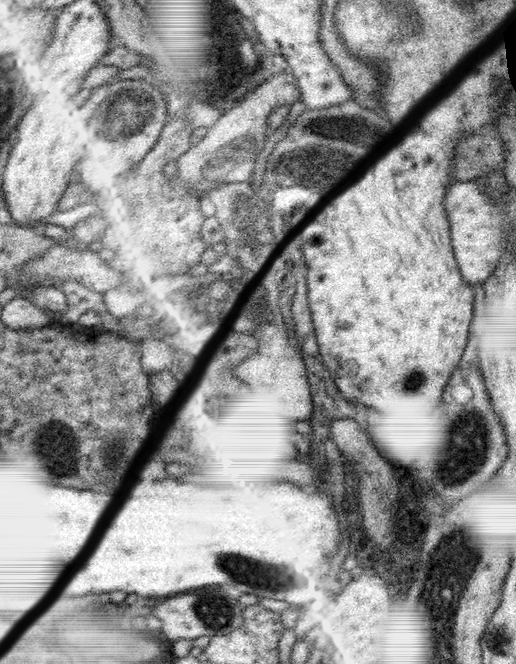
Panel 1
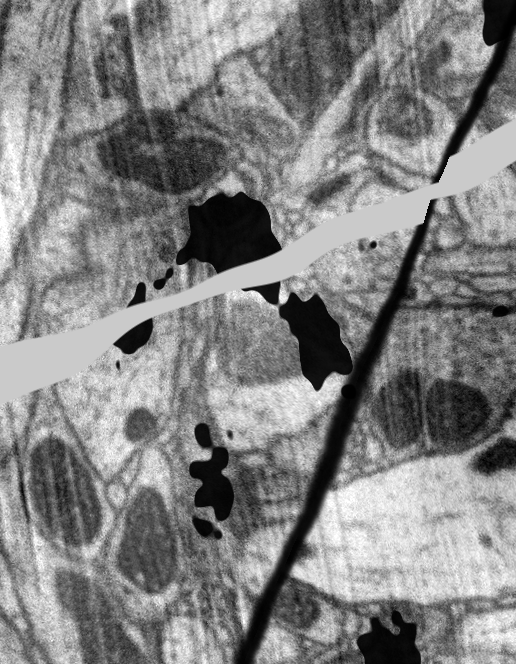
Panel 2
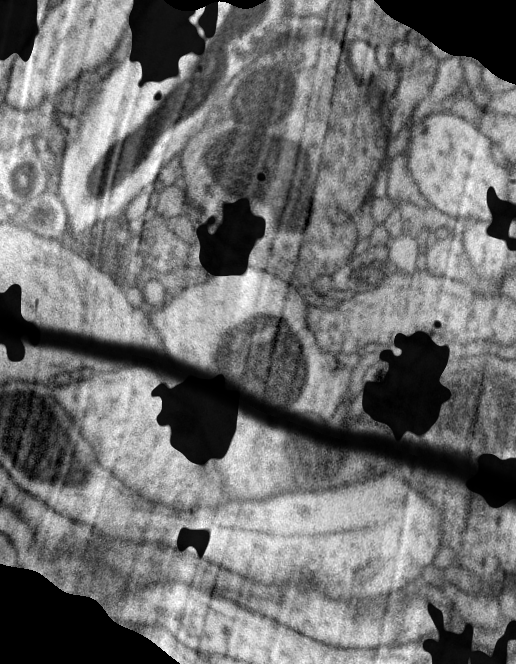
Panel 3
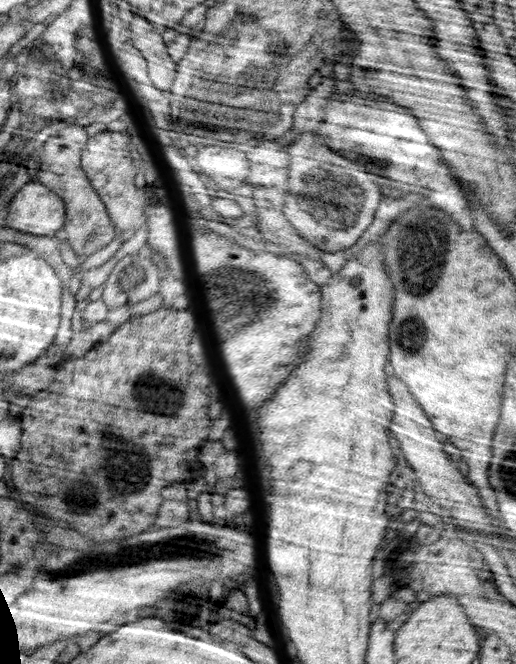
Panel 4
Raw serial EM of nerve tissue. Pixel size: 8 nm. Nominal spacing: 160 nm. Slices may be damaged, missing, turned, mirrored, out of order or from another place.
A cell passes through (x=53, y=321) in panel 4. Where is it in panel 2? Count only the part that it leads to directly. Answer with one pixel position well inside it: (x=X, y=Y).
(x=489, y=197)

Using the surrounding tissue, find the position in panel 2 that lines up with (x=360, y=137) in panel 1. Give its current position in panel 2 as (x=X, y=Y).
(x=166, y=129)

